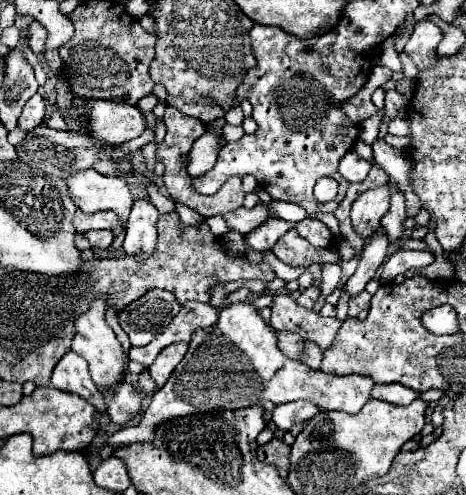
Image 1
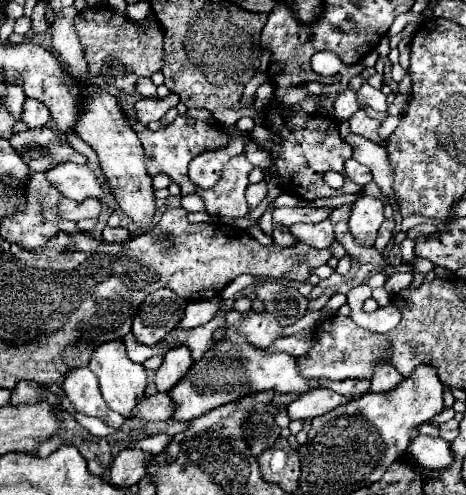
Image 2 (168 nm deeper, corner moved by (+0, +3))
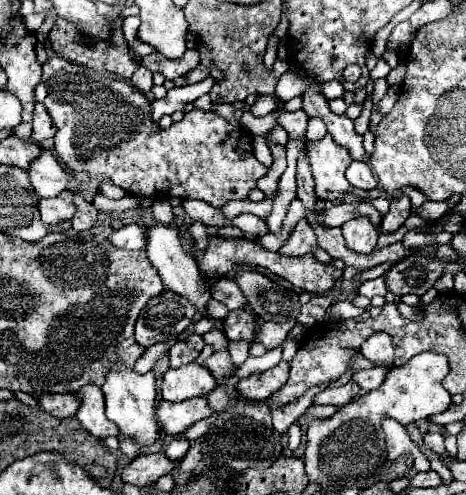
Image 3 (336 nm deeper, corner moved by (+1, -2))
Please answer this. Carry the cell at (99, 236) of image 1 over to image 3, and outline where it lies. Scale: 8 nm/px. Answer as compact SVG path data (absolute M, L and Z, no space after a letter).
M129 223L117 229L111 239L115 247L119 249L145 249L147 245L147 225L143 223Z

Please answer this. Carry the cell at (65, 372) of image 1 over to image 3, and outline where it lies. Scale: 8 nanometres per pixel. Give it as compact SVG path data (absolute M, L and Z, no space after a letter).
M85 385L77 393L81 397L77 419L83 423L83 427L89 433L93 433L93 437L99 437L99 439L105 439L109 435L119 435L117 425L105 417L103 391L97 385Z

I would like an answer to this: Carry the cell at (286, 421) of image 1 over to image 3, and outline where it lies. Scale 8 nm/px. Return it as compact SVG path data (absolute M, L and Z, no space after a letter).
M347 383L343 387L327 387L327 389L323 389L321 393L315 395L315 403L341 407L341 405L347 405L349 401L353 401L357 395L359 395L359 385Z

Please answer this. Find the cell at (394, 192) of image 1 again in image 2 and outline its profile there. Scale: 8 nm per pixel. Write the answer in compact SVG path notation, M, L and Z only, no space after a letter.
M342 120L338 128L340 128L340 134L344 136L344 140L348 140L348 144L350 144L352 150L354 150L352 158L372 170L374 182L378 184L382 196L390 202L390 206L396 206L394 188L392 188L394 170L392 170L392 166L390 166L386 146L376 144L376 142L370 142L370 140L366 140L364 136L352 134L352 132L350 132L350 126L348 126L348 120Z

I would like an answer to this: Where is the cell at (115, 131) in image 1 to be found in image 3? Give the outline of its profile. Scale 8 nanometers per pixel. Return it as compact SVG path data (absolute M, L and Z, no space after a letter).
M207 77L207 79L199 81L199 83L191 83L191 85L185 85L185 87L169 89L163 99L153 99L153 103L151 103L153 119L159 121L163 115L173 115L177 109L185 109L197 97L209 93L213 85L215 85L215 81L211 77Z

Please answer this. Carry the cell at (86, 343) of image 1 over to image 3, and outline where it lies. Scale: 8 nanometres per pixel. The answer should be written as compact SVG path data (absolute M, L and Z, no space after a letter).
M121 365L111 369L107 375L105 385L101 387L105 401L107 401L107 417L117 423L121 435L125 439L133 439L139 445L153 445L159 439L159 423L157 423L157 389L155 389L155 375L139 375L135 371L123 369Z

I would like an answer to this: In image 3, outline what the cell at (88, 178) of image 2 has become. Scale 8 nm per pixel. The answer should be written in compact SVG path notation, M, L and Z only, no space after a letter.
M41 149L41 155L29 165L29 181L39 197L57 197L69 187L71 173L53 157L49 149Z

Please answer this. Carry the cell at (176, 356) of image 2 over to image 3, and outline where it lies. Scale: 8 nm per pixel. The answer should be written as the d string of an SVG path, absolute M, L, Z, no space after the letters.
M189 363L179 369L169 369L163 377L161 395L165 401L183 401L191 397L209 395L217 387L209 369L199 363Z

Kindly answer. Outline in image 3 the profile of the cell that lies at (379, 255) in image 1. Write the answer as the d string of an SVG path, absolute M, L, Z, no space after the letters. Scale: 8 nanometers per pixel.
M407 195L399 197L399 199L391 199L391 207L389 207L389 213L385 215L383 219L383 231L395 231L399 229L411 215L413 207L411 207L411 199Z

